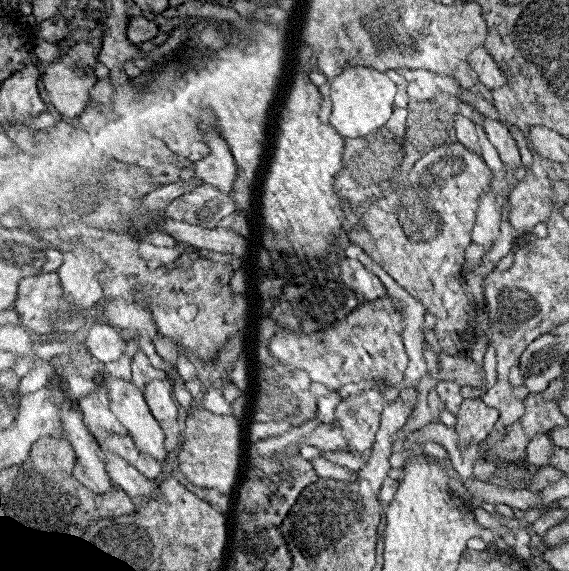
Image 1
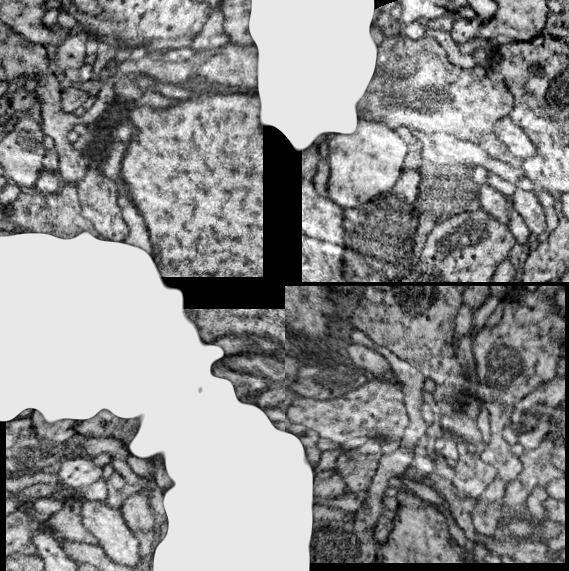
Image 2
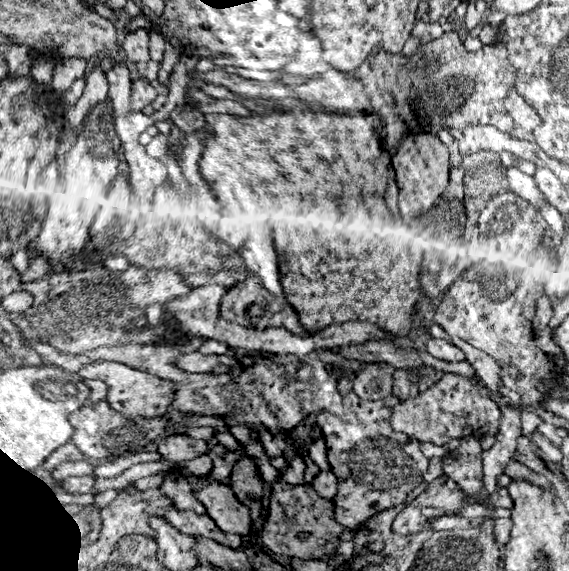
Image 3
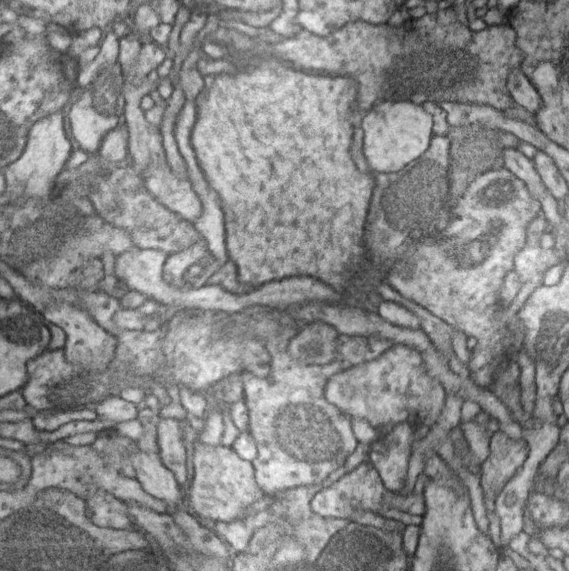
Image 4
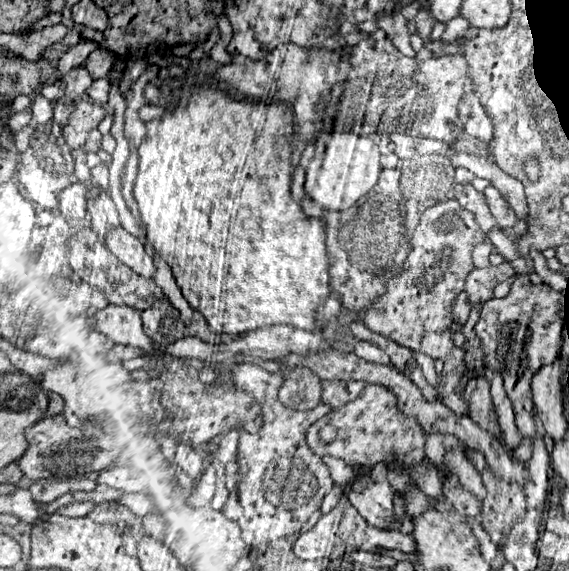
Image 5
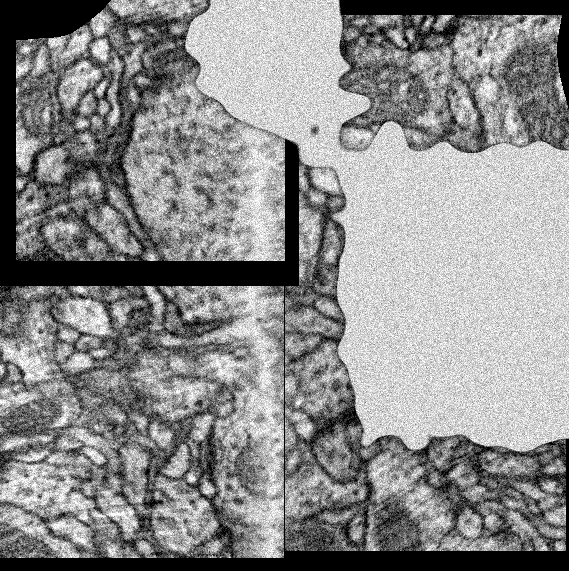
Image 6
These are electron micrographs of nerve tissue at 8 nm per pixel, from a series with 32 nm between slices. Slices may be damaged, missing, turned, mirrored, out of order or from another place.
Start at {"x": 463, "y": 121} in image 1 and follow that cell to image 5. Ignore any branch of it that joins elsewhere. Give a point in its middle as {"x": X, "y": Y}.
{"x": 467, "y": 196}

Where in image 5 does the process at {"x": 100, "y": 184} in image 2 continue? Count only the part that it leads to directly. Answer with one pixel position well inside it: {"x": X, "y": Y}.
{"x": 125, "y": 247}

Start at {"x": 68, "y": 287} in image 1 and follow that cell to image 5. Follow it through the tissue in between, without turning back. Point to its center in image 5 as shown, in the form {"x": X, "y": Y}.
{"x": 74, "y": 377}

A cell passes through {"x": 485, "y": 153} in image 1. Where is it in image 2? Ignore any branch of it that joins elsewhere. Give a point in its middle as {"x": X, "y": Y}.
{"x": 517, "y": 228}

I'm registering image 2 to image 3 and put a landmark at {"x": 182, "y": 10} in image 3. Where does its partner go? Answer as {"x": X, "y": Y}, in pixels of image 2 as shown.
{"x": 120, "y": 6}

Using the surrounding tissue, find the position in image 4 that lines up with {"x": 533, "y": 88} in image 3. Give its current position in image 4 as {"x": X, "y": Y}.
{"x": 541, "y": 73}

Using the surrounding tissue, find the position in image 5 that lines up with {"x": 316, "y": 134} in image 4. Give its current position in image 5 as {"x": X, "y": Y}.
{"x": 251, "y": 178}

